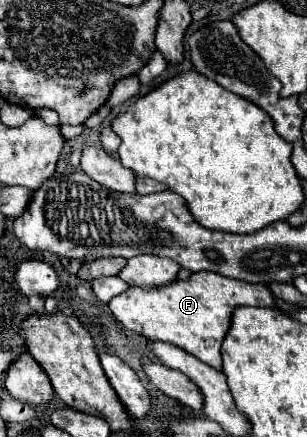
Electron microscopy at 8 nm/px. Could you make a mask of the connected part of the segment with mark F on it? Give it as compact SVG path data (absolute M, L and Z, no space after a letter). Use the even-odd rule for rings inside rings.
M198 271L184 281L176 279L162 287L146 289L134 285L108 303L114 317L126 329L144 335L150 341L164 341L180 347L214 369L222 369L220 345L230 329L232 311L238 305L276 307L266 285L222 277L212 271Z

